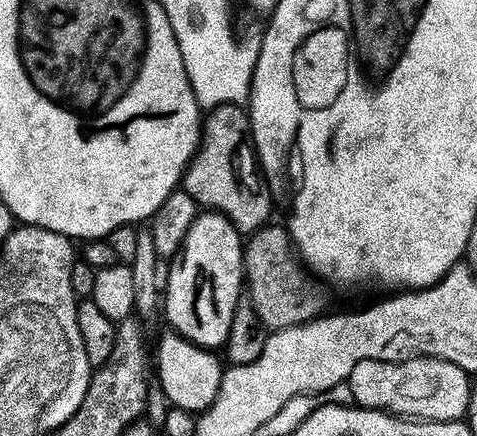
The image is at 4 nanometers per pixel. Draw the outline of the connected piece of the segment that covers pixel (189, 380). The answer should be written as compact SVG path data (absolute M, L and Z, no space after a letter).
M165 330L157 340L155 380L161 383L161 392L172 406L181 407L192 414L204 412L215 402L222 371L223 360L216 351L201 348L177 332Z

